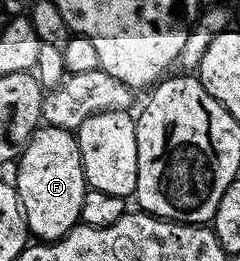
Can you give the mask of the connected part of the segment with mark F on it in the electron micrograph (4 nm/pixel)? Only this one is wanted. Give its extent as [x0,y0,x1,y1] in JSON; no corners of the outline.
[16,125,87,241]

